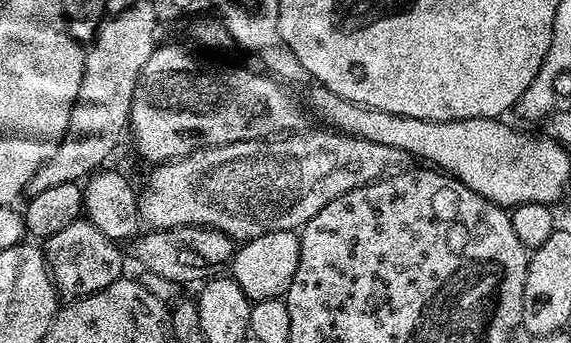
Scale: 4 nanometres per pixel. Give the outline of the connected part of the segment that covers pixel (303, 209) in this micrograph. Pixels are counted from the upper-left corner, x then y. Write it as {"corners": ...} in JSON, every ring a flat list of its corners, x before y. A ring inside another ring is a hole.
{"corners":[[307,127,286,135,228,145,206,145,204,149,194,149,184,157,156,164,152,168,155,170,151,173,151,186,138,194,139,214,151,229,207,225,242,243,269,231,298,231,313,219,313,215,317,215,317,211,321,211,321,207,325,207,325,203,333,203,333,199,357,187,382,179,409,161,408,155,397,151,397,147,385,147,385,143,369,143,364,137,349,137,327,127,320,128]]}

